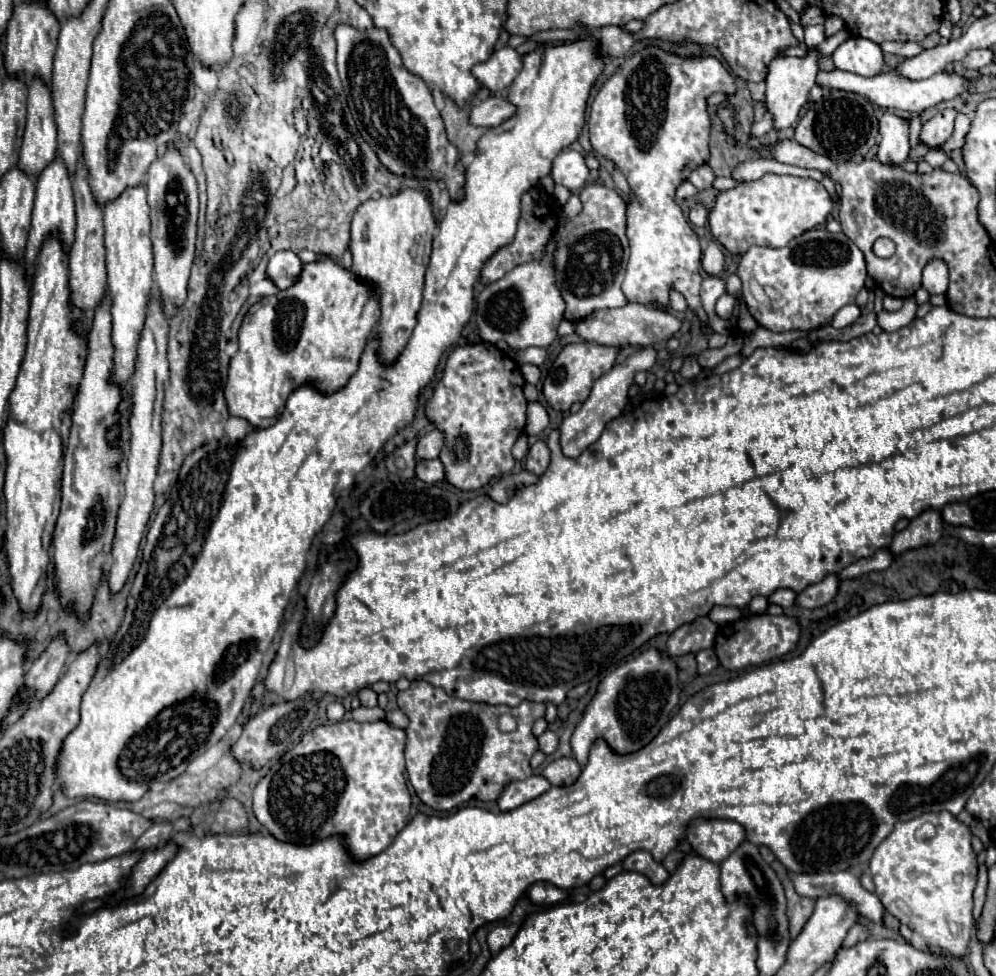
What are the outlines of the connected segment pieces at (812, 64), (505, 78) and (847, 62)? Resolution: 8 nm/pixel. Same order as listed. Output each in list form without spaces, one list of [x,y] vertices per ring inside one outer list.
[[[811,50],[809,56],[805,58],[789,58],[789,56],[781,56],[775,58],[769,66],[769,74],[767,74],[767,108],[773,114],[775,120],[775,128],[789,128],[791,124],[797,122],[799,118],[799,110],[801,106],[809,100],[809,92],[815,86],[815,76],[817,76],[817,52]]]
[[[503,46],[485,64],[477,64],[473,68],[473,74],[485,88],[497,94],[511,86],[521,68],[523,68],[523,56],[517,54],[515,48]]]
[[[849,38],[833,52],[833,64],[843,72],[875,76],[883,70],[883,52],[879,44],[867,38]]]

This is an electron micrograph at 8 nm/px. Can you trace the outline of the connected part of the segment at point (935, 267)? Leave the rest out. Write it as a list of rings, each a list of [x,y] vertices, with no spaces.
[[[941,258],[929,260],[923,270],[923,288],[927,288],[929,294],[945,294],[947,284],[949,284],[947,264]]]

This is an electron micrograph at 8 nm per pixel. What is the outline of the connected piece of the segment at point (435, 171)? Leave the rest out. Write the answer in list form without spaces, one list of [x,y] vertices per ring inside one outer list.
[[[339,24],[335,38],[337,68],[349,110],[357,122],[359,134],[375,150],[381,164],[395,176],[443,180],[449,198],[459,202],[465,188],[465,166],[459,162],[457,146],[447,138],[445,124],[425,82],[405,70],[401,54],[391,44],[385,30],[369,28],[361,32],[353,26]]]

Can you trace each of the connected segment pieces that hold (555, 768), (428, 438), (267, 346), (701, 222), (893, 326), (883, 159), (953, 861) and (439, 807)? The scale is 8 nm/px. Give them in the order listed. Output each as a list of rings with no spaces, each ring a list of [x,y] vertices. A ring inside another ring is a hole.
[[[559,758],[545,766],[543,776],[551,782],[551,786],[571,786],[581,774],[581,766],[575,758]]]
[[[433,430],[419,438],[415,458],[417,460],[435,460],[439,456],[441,448],[443,448],[443,434],[439,430]]]
[[[319,260],[319,262],[313,262],[313,264],[305,264],[299,280],[295,286],[287,288],[287,290],[281,290],[277,292],[277,296],[267,296],[267,298],[261,298],[257,304],[253,304],[249,308],[249,312],[245,314],[243,318],[243,324],[239,328],[239,350],[237,354],[231,358],[231,364],[229,364],[229,378],[227,378],[227,384],[225,384],[225,400],[227,400],[227,410],[231,416],[235,418],[243,418],[247,420],[253,428],[269,428],[273,426],[273,422],[277,422],[277,418],[281,416],[283,408],[285,408],[285,402],[289,398],[289,394],[305,384],[311,384],[315,390],[323,392],[323,394],[333,394],[337,390],[341,390],[349,378],[357,372],[357,366],[359,366],[359,358],[373,334],[373,326],[377,324],[379,320],[379,300],[377,300],[377,292],[369,286],[369,284],[361,284],[361,280],[353,274],[353,272],[347,272],[345,268],[337,266],[333,260]]]
[[[697,204],[697,206],[691,210],[689,220],[691,220],[693,226],[705,226],[705,222],[707,222],[707,210],[705,210],[701,204]]]
[[[875,290],[875,314],[877,314],[879,326],[881,326],[885,332],[895,332],[895,330],[899,330],[899,328],[903,328],[903,326],[907,326],[909,322],[915,320],[915,314],[917,314],[917,308],[919,308],[915,296],[905,298],[903,308],[897,310],[897,312],[887,312],[887,310],[883,310],[883,304],[881,304],[883,296],[885,296],[885,294],[883,294],[881,290]]]
[[[891,112],[879,116],[881,142],[877,160],[885,166],[901,166],[909,158],[909,126],[903,118]]]
[[[931,812],[919,818],[899,822],[887,840],[879,844],[871,858],[875,894],[901,924],[921,934],[931,950],[963,958],[973,932],[973,888],[977,884],[977,856],[971,848],[971,832],[949,812]]]
[[[413,680],[407,690],[397,694],[397,704],[409,718],[409,726],[405,728],[409,782],[421,802],[429,808],[437,812],[451,812],[471,800],[493,802],[501,796],[501,790],[505,790],[509,782],[525,780],[533,774],[529,758],[537,752],[537,738],[531,728],[537,718],[545,716],[545,704],[525,700],[515,708],[489,708],[485,704],[453,698],[425,680]],[[505,712],[515,716],[515,732],[503,734],[497,728],[497,718]]]

